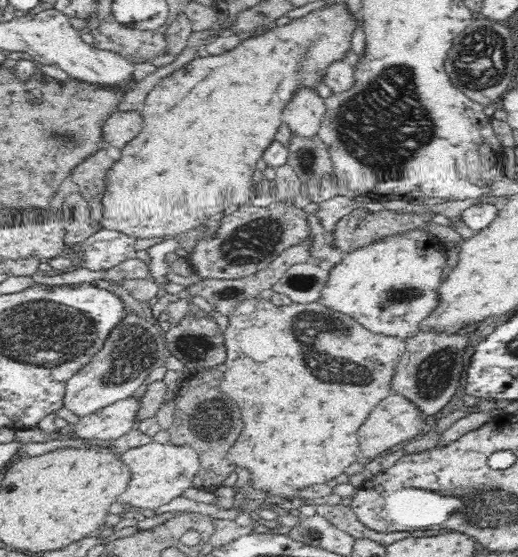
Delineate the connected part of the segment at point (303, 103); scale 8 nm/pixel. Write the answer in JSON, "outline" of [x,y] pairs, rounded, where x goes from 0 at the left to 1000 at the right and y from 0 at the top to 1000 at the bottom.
{"outline":[[[577,154],[573,169],[550,187],[546,217],[566,237],[604,244],[616,241],[620,212],[627,205],[629,180],[614,169],[608,154]]]}

